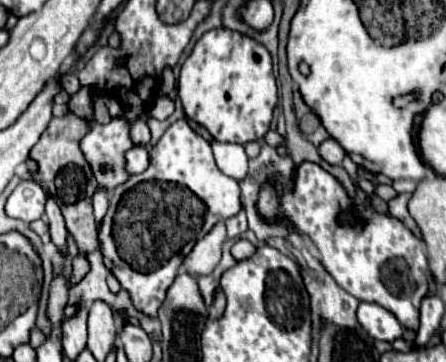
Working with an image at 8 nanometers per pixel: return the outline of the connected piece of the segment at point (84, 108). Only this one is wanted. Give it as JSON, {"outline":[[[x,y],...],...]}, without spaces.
{"outline":[[[83,87],[79,93],[71,95],[69,97],[69,103],[67,103],[69,111],[75,113],[75,115],[79,115],[79,117],[89,117],[91,119],[93,109],[91,109],[91,97],[89,95],[91,95],[89,93],[89,87]]]}

